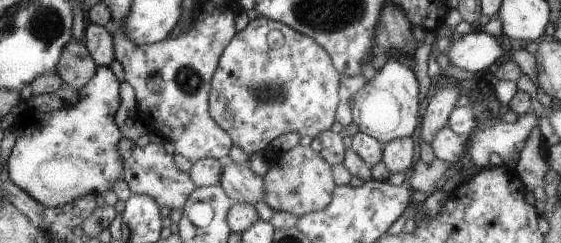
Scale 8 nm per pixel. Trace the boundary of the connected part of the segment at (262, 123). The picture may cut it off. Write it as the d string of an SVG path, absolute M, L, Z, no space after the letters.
M257 17L229 42L213 74L208 111L213 121L229 134L234 146L246 155L275 145L276 138L289 132L314 138L328 130L338 105L338 73L329 54L313 38L297 33L281 22Z

